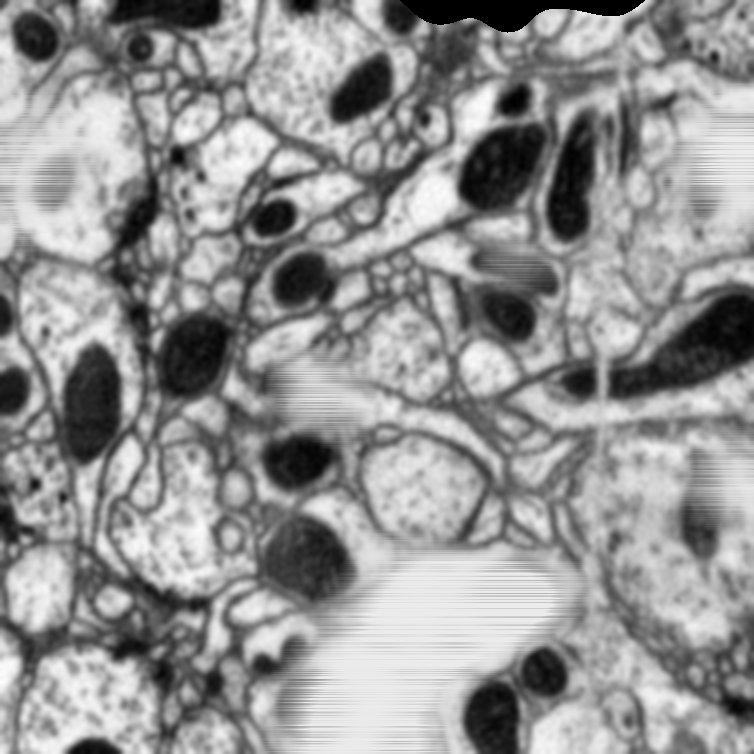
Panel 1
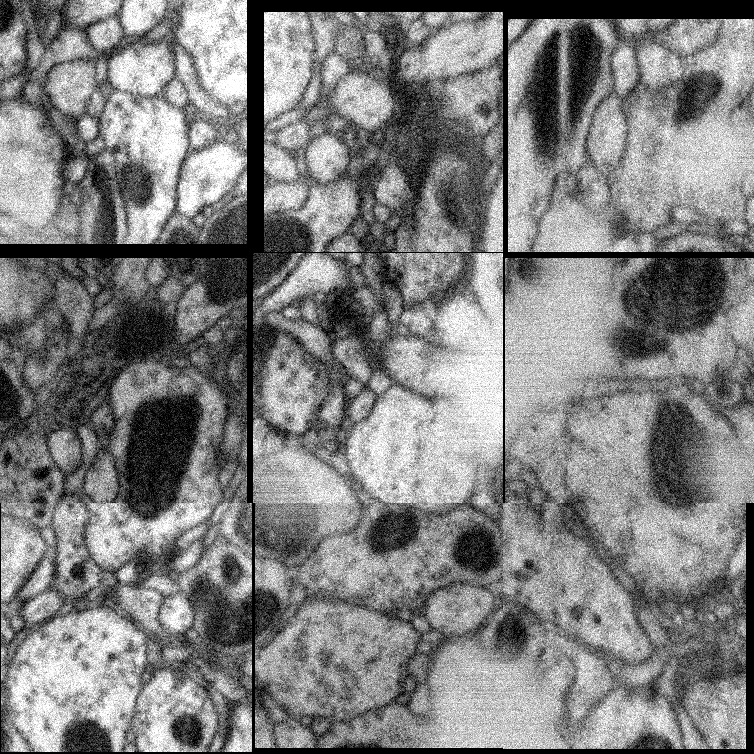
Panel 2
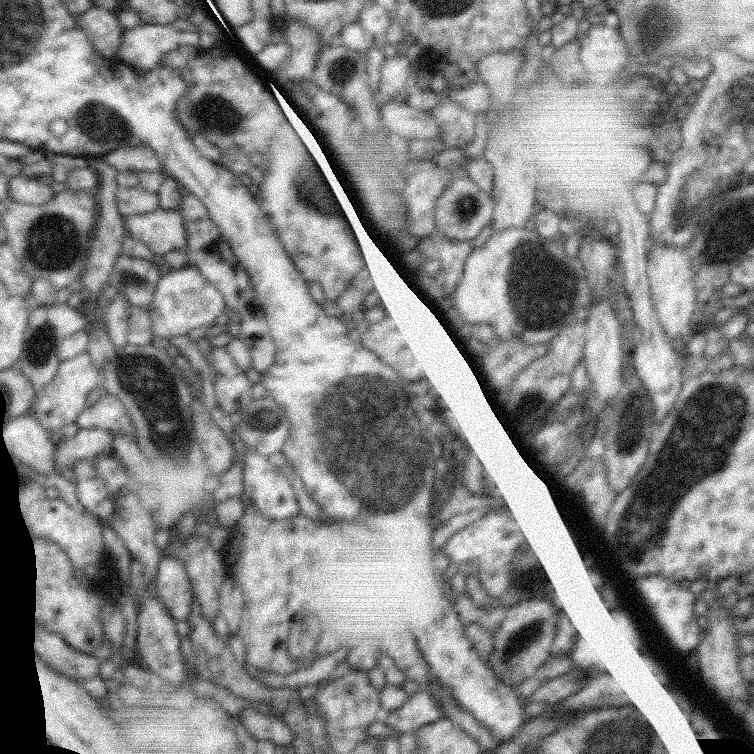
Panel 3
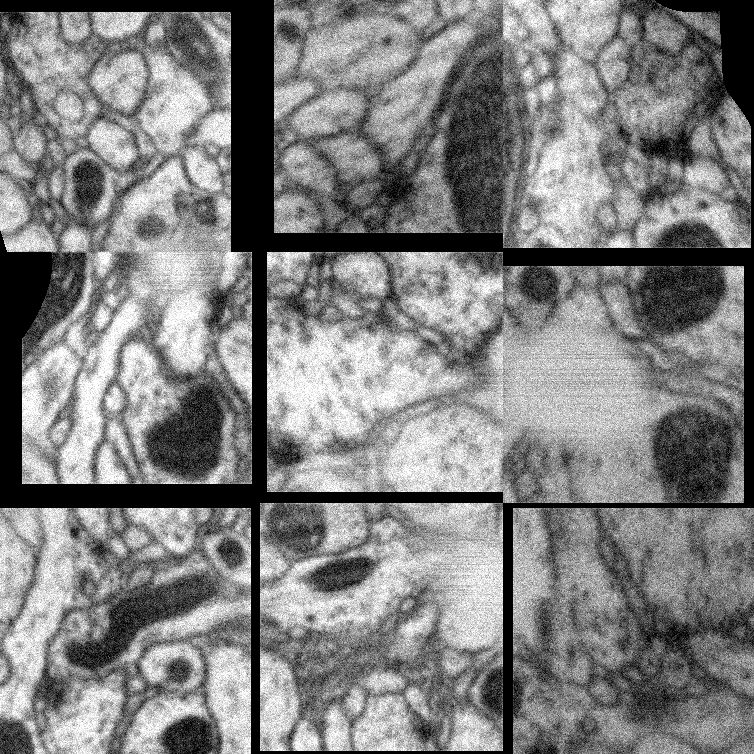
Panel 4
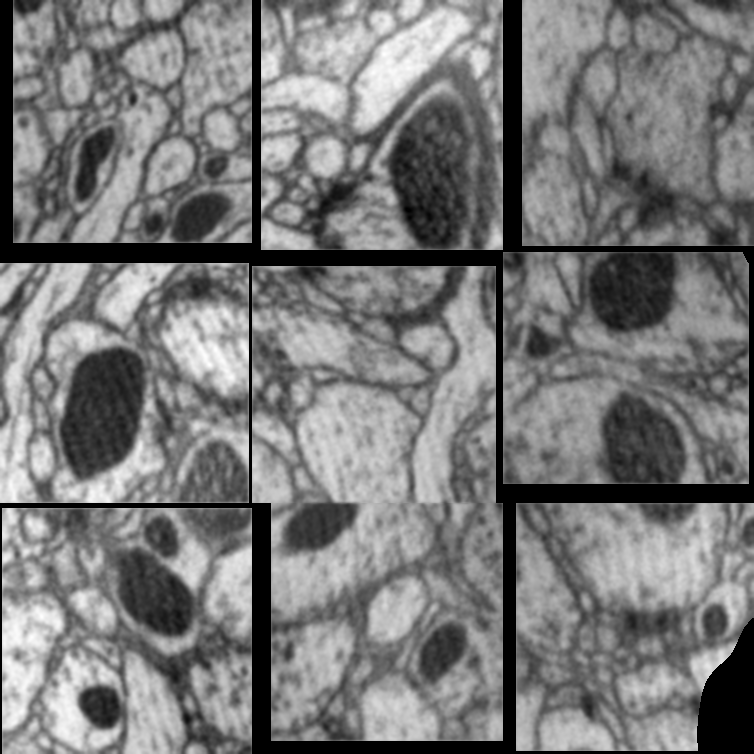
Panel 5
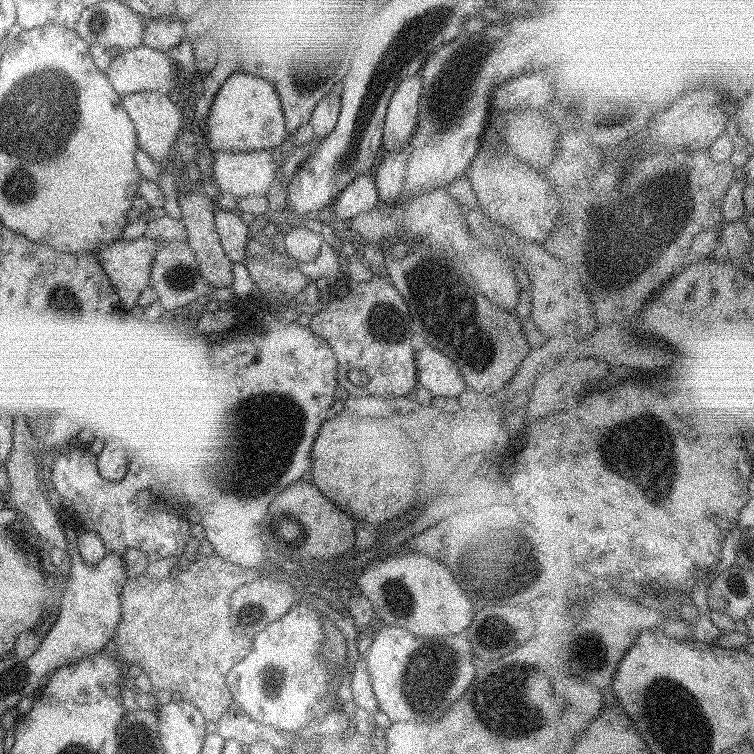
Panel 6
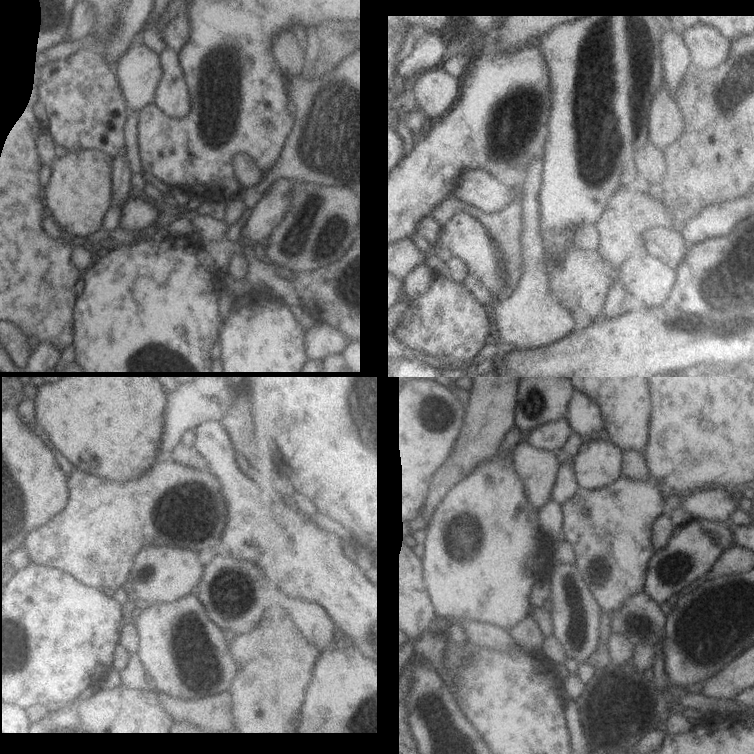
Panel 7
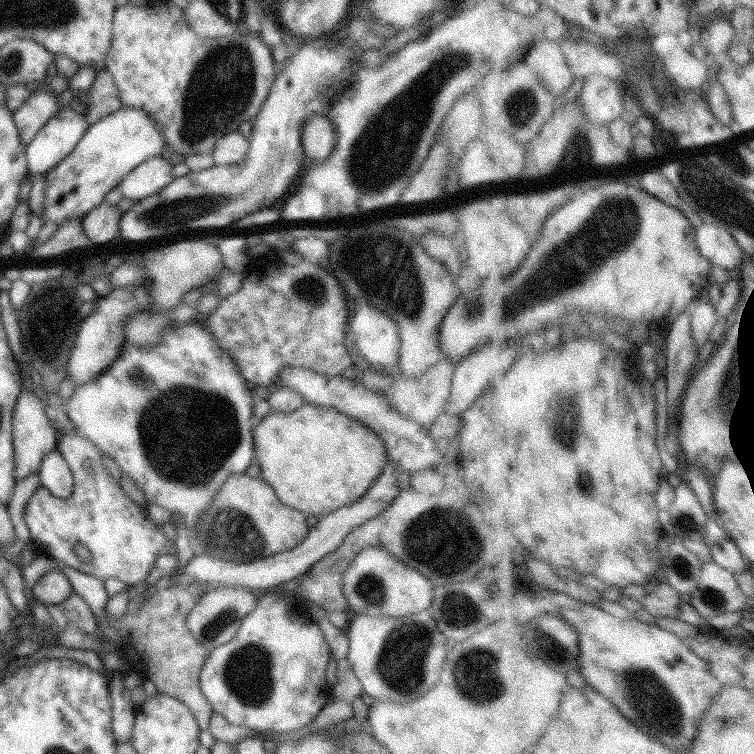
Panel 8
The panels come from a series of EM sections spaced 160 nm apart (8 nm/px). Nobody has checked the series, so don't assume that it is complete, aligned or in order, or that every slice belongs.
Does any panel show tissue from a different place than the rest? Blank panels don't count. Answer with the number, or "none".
3

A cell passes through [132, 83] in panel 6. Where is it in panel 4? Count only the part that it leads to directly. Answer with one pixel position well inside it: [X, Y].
[28, 142]

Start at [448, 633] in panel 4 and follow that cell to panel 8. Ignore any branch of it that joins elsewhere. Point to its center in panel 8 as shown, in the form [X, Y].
[375, 584]

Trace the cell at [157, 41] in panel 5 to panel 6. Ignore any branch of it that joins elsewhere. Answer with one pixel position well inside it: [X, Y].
[155, 117]

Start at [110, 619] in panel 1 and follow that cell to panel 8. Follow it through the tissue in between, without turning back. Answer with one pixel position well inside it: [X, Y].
[54, 588]

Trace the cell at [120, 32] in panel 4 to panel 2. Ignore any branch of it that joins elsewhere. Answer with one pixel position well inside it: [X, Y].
[143, 8]

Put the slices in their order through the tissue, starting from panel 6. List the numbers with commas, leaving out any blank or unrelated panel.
6, 8, 1, 7, 2, 5, 4

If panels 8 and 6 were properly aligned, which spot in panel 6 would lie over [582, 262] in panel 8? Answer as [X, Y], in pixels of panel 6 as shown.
[664, 333]

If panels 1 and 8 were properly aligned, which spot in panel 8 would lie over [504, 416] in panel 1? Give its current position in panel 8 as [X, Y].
[408, 370]

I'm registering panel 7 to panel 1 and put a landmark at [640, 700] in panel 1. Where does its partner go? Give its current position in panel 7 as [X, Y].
[328, 600]

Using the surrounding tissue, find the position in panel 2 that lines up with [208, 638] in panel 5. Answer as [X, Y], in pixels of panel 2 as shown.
[289, 623]

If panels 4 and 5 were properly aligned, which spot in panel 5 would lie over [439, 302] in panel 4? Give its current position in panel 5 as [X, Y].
[360, 293]

